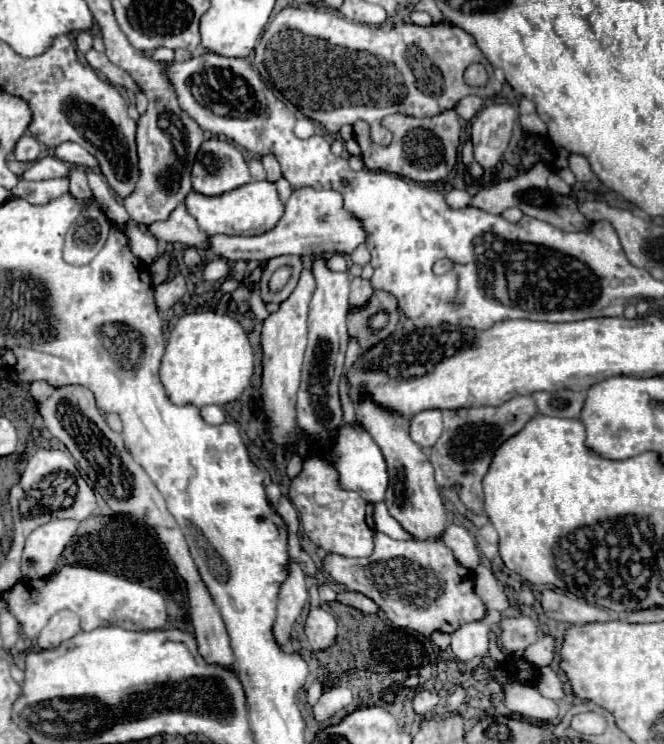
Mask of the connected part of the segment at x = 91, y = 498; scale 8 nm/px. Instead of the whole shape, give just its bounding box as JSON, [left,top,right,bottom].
[59,470,95,518]

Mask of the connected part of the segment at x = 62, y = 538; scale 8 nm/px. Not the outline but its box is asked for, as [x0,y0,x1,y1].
[21,520,77,578]

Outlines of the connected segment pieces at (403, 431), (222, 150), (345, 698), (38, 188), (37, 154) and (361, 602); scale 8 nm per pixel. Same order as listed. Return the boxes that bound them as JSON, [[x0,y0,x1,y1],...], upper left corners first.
[[357,396,447,540],[193,138,251,196],[313,684,351,720],[11,176,69,204],[13,134,41,162],[337,592,379,614]]

